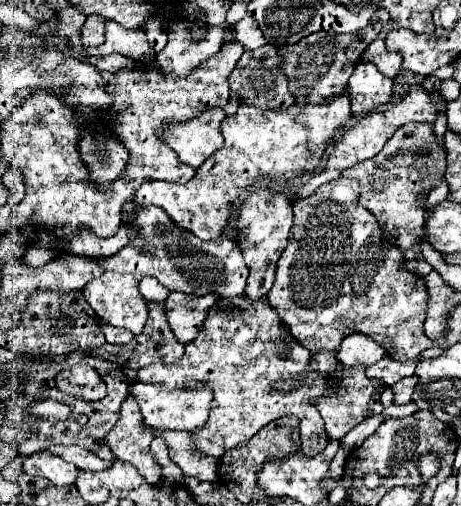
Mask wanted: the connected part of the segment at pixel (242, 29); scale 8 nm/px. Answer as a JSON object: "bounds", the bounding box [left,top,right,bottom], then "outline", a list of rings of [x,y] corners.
{"bounds":[235,16,265,50],"outline":[[[245,16],[241,22],[235,24],[235,36],[237,36],[237,42],[243,44],[245,50],[255,50],[255,48],[261,48],[265,44],[265,38],[257,26],[257,22],[253,20],[253,16]]]}

